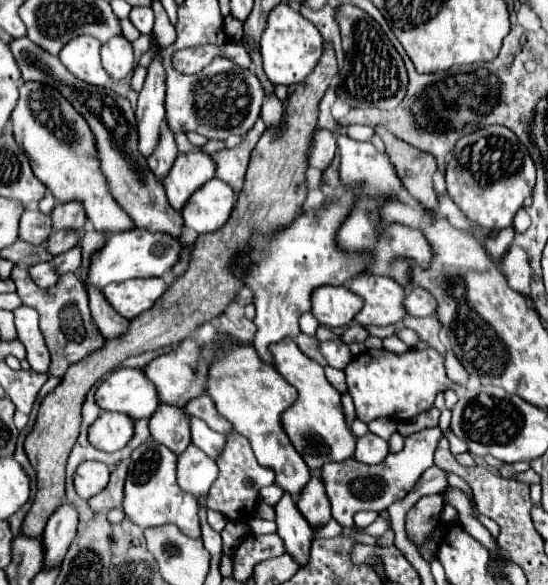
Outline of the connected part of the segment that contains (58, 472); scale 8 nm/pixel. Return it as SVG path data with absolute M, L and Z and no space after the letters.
M327 41L323 45L323 55L315 71L303 83L289 85L289 97L285 101L283 113L285 117L281 119L281 123L267 127L261 139L257 141L245 173L245 187L237 197L237 207L233 209L229 223L225 223L221 231L199 235L193 245L187 271L173 279L169 291L165 291L165 295L161 295L161 299L149 311L131 319L129 331L123 337L107 341L99 351L95 351L81 363L69 367L61 383L41 401L33 431L25 439L27 459L37 473L37 493L29 513L23 519L21 535L33 535L35 539L41 537L49 515L53 515L57 505L65 501L65 463L79 435L81 403L87 391L103 375L115 371L125 359L141 355L145 351L157 351L171 343L179 343L191 337L201 323L213 321L217 315L221 315L233 301L235 289L241 287L241 281L231 275L229 263L237 255L247 251L251 231L259 229L267 235L273 235L297 217L307 197L305 173L309 169L309 151L313 143L313 133L317 131L319 103L329 87L329 81L335 75L337 75L335 51L333 45Z

